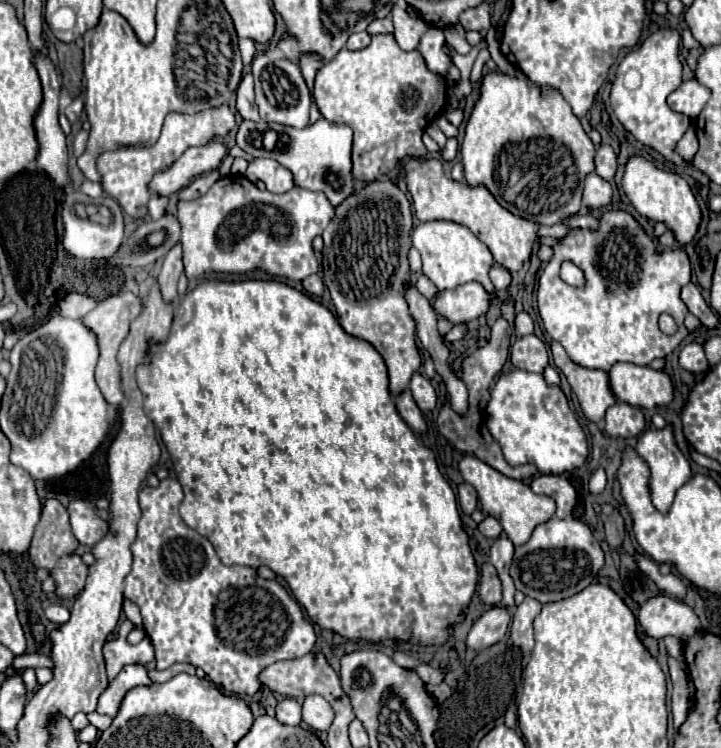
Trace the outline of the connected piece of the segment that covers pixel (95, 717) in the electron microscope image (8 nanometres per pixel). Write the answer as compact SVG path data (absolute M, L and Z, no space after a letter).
M90 712L90 714L88 714L88 720L90 720L90 724L94 724L100 732L106 730L106 728L112 724L112 718L110 718L110 716L98 714L98 712Z

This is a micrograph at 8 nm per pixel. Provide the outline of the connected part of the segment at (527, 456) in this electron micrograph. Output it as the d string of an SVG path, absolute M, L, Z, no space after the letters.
M512 370L502 374L490 390L486 404L488 432L498 440L508 464L534 464L542 474L564 474L582 466L588 458L588 442L572 414L564 392L546 384L542 374Z

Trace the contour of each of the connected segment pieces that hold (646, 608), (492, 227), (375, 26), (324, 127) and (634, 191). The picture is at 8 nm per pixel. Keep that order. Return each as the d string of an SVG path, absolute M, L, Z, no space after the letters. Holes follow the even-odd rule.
M664 594L648 600L638 614L638 622L650 638L662 640L666 636L686 642L702 626L694 610L676 598L666 598Z
M434 158L430 160L408 160L404 164L406 170L406 186L412 196L412 212L420 222L430 220L454 220L466 228L470 228L492 252L494 260L508 268L510 272L516 272L522 268L522 264L530 258L534 250L536 230L538 226L530 220L524 220L520 216L514 216L506 208L502 208L486 188L470 188L468 184L458 184L452 178L446 178L442 172L442 164Z
M386 16L386 18L382 18L382 20L374 20L374 22L370 22L368 28L366 28L366 32L368 32L370 36L374 36L374 34L388 34L388 32L392 32L392 30L394 30L394 26L392 26L390 16Z
M320 118L318 122L310 124L304 130L282 126L282 124L268 124L268 122L250 122L244 120L236 134L236 144L246 150L248 154L256 158L272 158L280 162L284 168L288 168L294 176L294 184L312 192L324 192L332 206L342 204L346 196L354 194L354 176L352 176L352 130L346 124L334 124L326 118ZM274 130L278 134L274 150L262 148L262 136L264 132Z
M632 156L624 170L622 190L638 214L642 214L650 220L656 220L656 222L664 222L674 232L676 240L682 246L688 244L694 238L694 234L698 232L702 212L700 212L698 200L692 192L692 186L680 174L656 168L650 160L646 160L642 156Z

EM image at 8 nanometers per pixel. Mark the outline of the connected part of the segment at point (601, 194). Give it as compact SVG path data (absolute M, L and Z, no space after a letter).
M592 172L590 176L586 176L582 202L584 202L588 208L608 206L608 204L610 204L610 198L612 198L612 186L610 186L610 182L602 180L596 172Z

